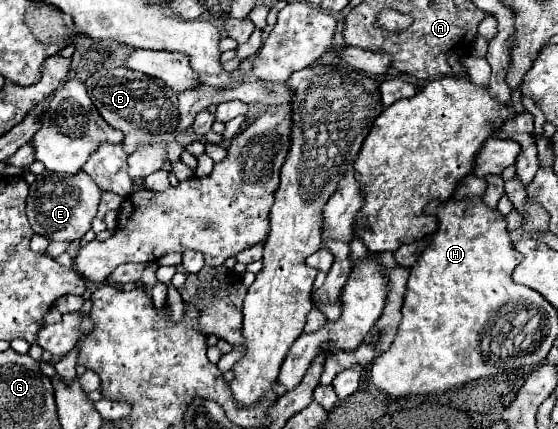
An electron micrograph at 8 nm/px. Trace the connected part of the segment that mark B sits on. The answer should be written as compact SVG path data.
M115 68L99 70L85 80L85 86L91 102L107 124L125 134L123 148L127 154L133 154L141 144L167 144L175 140L179 124L177 94L165 82L129 68Z

